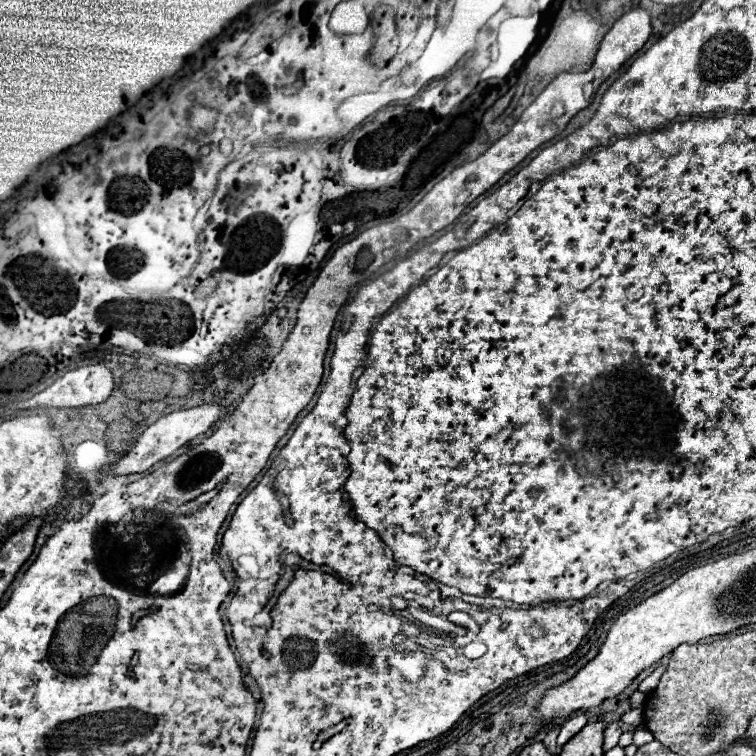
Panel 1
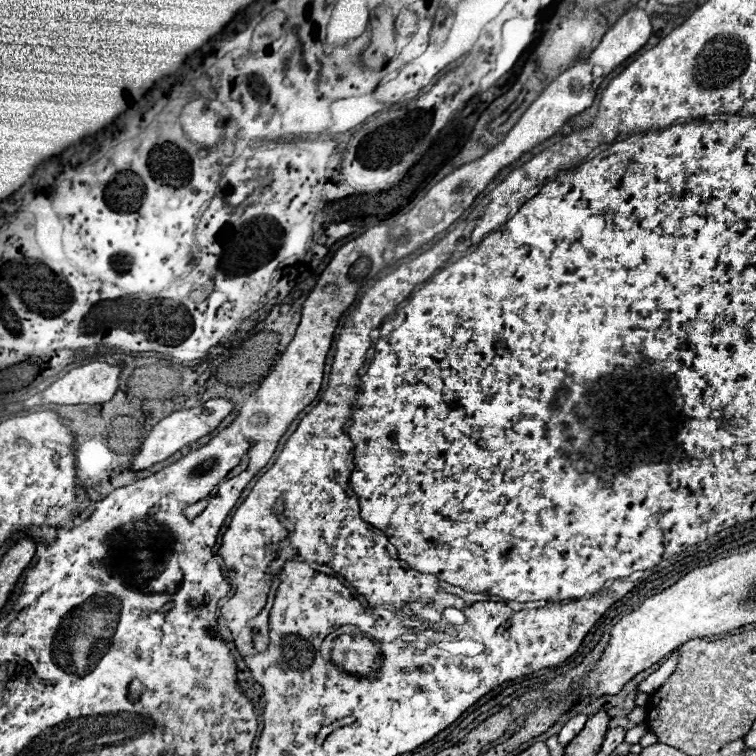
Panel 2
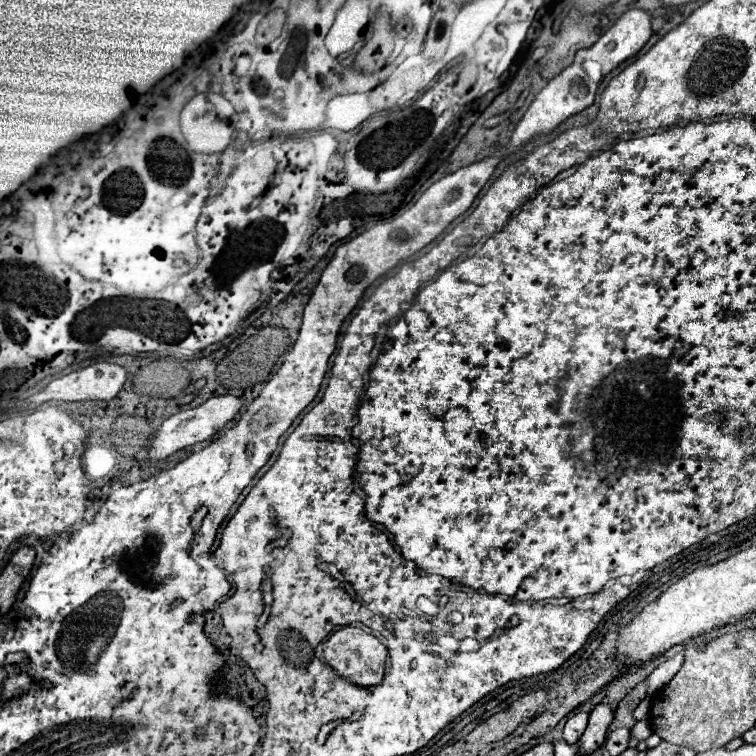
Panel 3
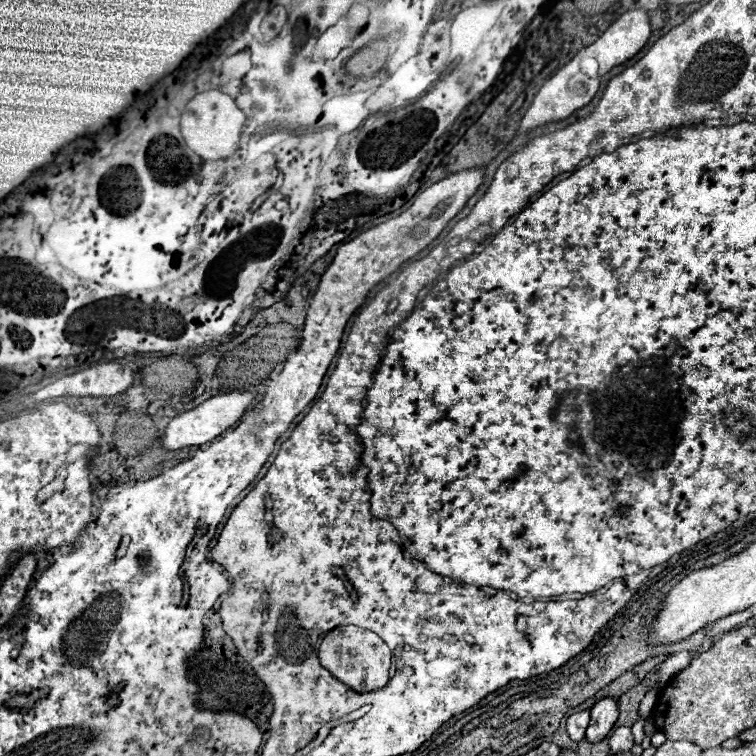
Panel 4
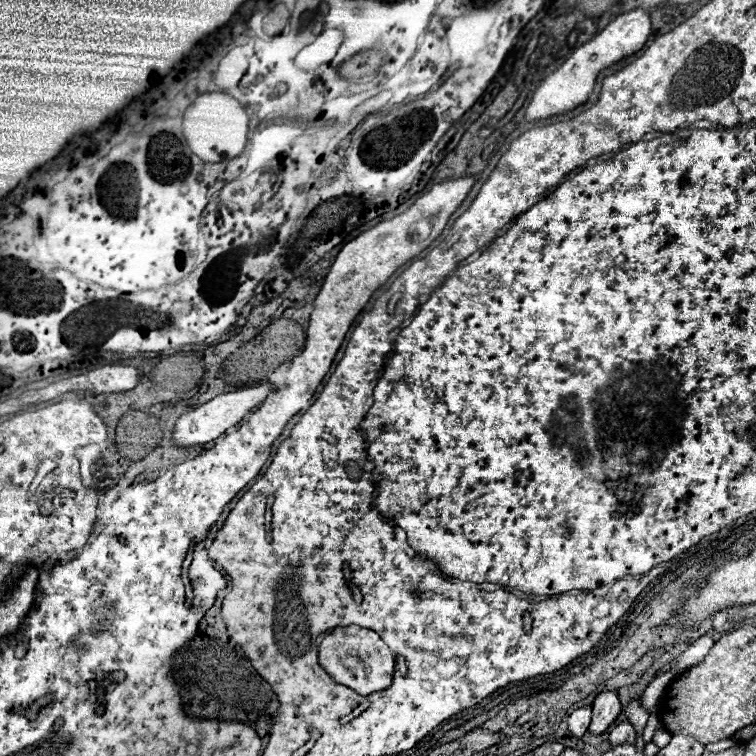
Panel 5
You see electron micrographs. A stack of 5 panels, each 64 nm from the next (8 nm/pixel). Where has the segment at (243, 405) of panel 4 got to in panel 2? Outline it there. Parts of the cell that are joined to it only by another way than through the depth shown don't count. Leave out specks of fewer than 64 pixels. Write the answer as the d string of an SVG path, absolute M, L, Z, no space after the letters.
M210 398L208 402L204 402L204 404L196 406L196 408L172 412L170 416L162 418L162 420L148 432L148 436L144 438L144 442L142 442L142 446L140 446L140 452L138 452L138 456L134 458L134 462L132 462L130 468L132 468L132 470L144 470L144 468L150 468L150 466L156 464L156 462L162 462L162 460L170 458L176 450L180 450L180 448L184 448L184 446L190 446L190 444L194 444L196 440L200 440L200 438L208 436L210 432L214 432L214 430L222 424L222 420L232 414L232 410L234 410L234 402L230 402L230 400L226 400L226 398Z

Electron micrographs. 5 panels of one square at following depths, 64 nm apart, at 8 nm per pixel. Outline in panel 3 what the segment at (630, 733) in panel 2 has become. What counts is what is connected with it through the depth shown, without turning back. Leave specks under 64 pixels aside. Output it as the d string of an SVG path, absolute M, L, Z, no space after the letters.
M650 720L638 721L630 732L631 738L637 738L640 741L646 740L653 733Z

